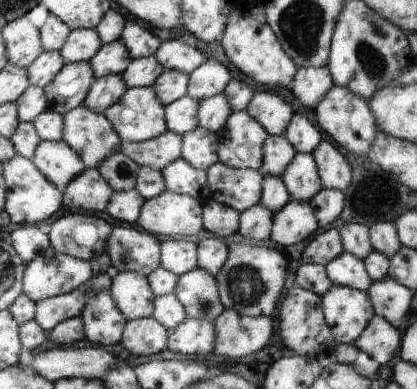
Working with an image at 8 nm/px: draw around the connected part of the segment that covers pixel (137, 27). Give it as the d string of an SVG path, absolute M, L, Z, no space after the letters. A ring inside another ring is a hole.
M127 22L123 38L124 44L132 51L134 59L157 56L163 40L160 35L148 30L138 22Z

